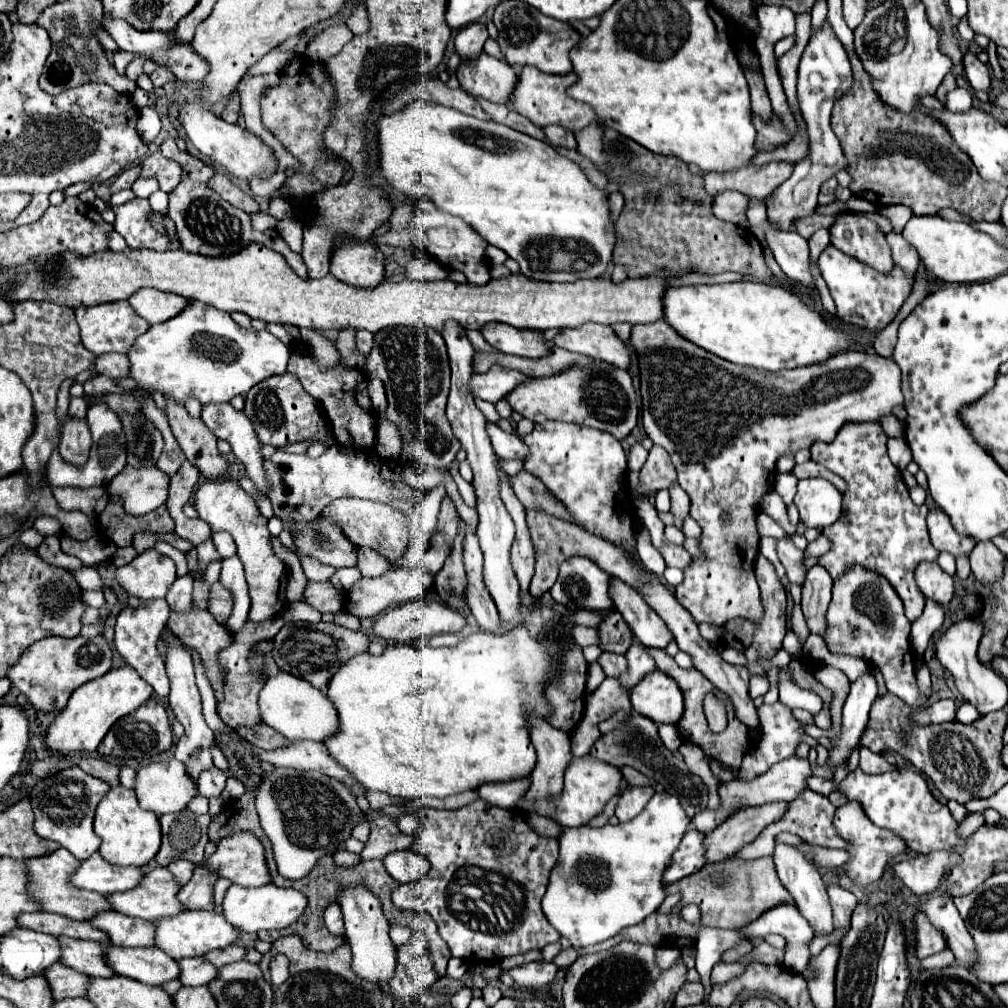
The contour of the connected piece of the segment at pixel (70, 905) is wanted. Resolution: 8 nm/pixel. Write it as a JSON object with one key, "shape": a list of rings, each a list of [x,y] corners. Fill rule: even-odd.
{"shape":[[[58,849],[50,855],[42,855],[42,857],[26,859],[24,867],[26,867],[26,879],[28,879],[26,881],[28,895],[42,907],[42,911],[58,913],[58,915],[64,915],[70,919],[90,919],[90,915],[94,915],[94,911],[112,909],[102,895],[70,887],[68,877],[70,877],[70,871],[74,871],[74,867],[78,867],[78,859],[66,849]]]}

